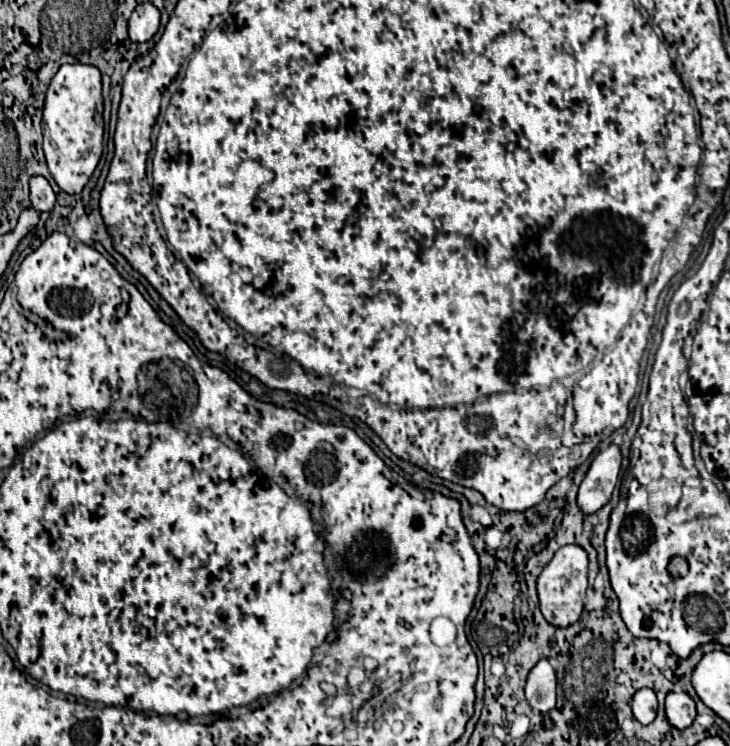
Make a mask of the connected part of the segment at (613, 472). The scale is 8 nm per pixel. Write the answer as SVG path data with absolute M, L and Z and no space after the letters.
M611 443L605 451L599 451L595 455L577 495L577 505L583 513L591 515L609 501L617 483L619 469L621 469L621 449L617 443Z

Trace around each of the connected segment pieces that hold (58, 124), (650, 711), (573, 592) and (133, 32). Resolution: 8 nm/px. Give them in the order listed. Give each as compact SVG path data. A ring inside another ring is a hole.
M61 65L45 95L43 105L43 151L51 177L61 191L75 195L87 185L103 153L102 77L93 65Z
M639 689L633 699L631 699L631 709L633 709L633 715L639 723L643 725L649 725L653 719L655 719L655 713L657 713L657 697L651 689Z
M565 545L561 547L553 559L545 565L537 579L537 593L543 617L555 627L567 627L575 623L583 611L587 589L587 553L579 545Z
M141 3L135 7L129 19L129 37L131 41L145 43L159 29L159 9L153 3Z

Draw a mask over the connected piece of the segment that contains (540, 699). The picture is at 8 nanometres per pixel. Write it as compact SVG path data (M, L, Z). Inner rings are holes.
M541 659L527 675L525 697L533 711L549 713L555 707L555 689L557 677L549 659Z

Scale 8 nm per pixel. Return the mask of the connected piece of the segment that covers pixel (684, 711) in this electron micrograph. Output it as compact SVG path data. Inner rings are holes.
M671 691L667 693L665 701L665 711L667 719L673 727L685 729L693 723L697 711L695 711L695 701L685 693L685 691Z

